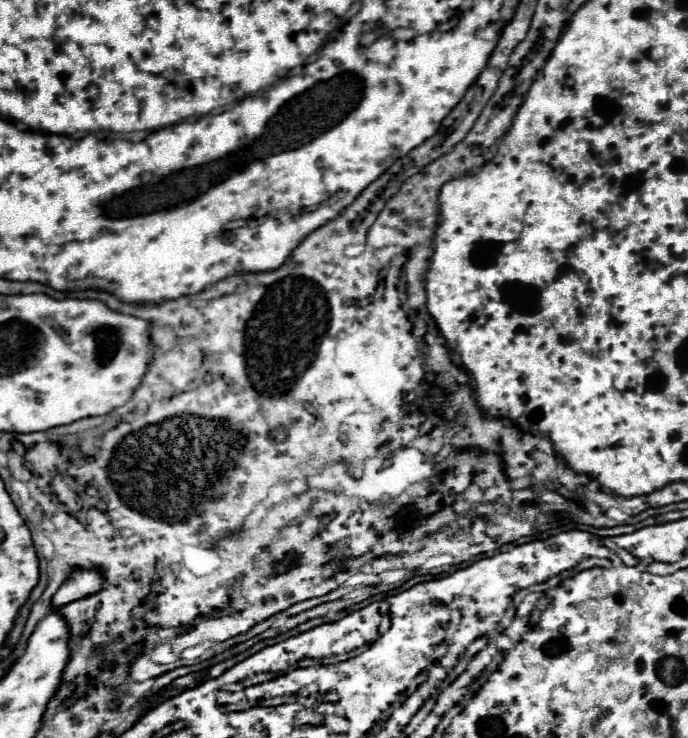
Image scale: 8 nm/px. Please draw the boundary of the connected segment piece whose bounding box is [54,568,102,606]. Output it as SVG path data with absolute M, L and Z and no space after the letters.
M76 568L70 574L70 578L56 592L54 606L64 606L64 604L78 600L82 596L90 596L90 592L98 592L98 588L102 588L102 574L100 572Z

